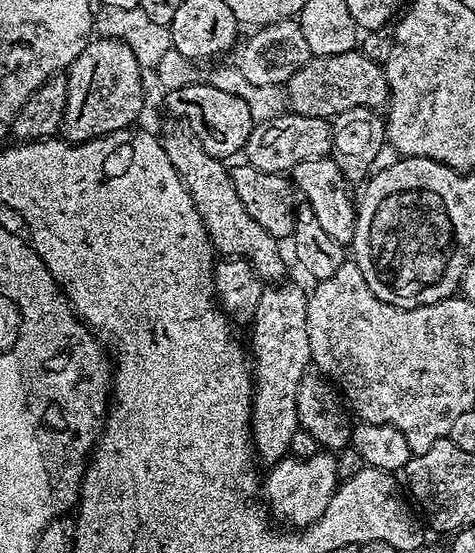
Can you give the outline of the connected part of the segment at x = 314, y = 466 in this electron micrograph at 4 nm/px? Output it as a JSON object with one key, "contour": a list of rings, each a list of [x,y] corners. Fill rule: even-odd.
{"contour":[[[323,450],[300,459],[286,456],[268,470],[259,486],[260,497],[262,501],[264,498],[270,510],[268,513],[291,528],[304,528],[315,523],[325,512],[339,485],[337,459],[332,453]]]}

